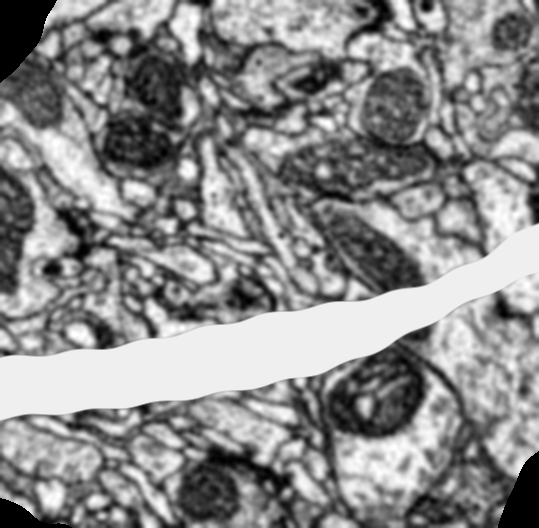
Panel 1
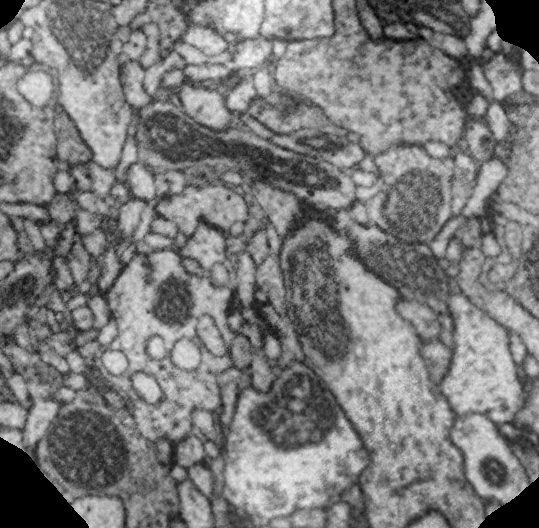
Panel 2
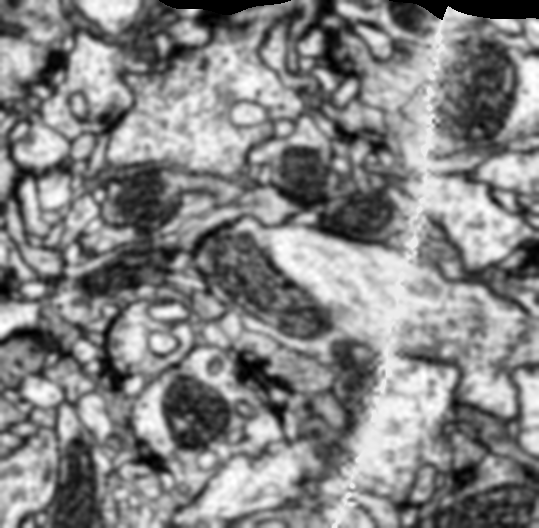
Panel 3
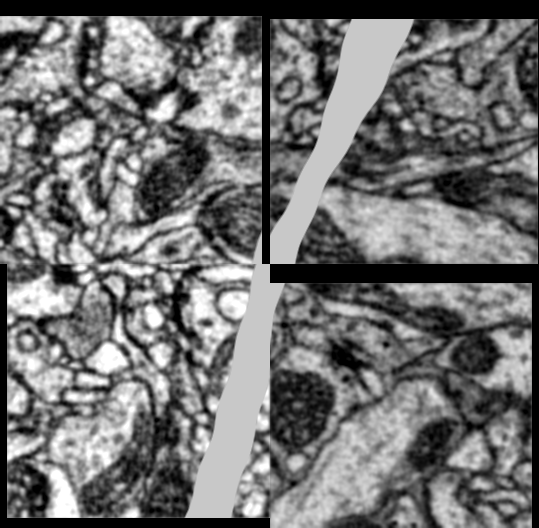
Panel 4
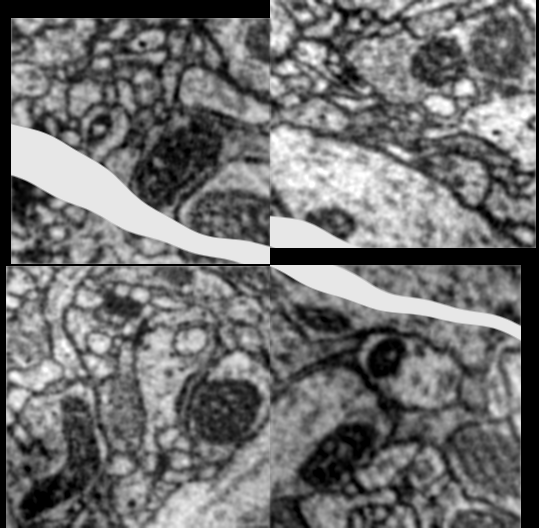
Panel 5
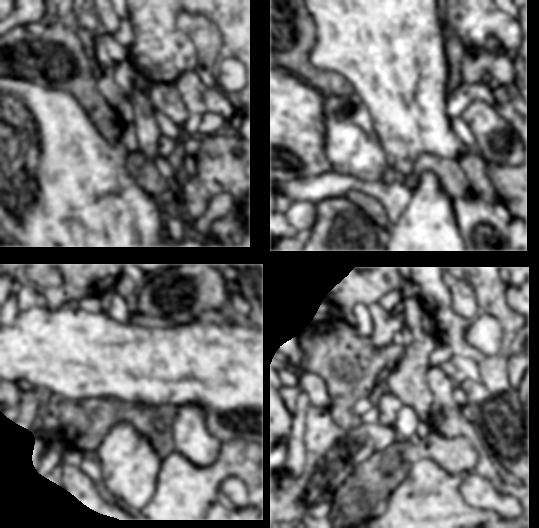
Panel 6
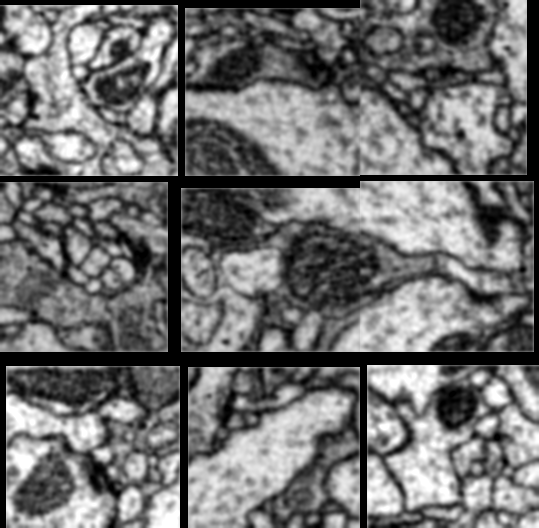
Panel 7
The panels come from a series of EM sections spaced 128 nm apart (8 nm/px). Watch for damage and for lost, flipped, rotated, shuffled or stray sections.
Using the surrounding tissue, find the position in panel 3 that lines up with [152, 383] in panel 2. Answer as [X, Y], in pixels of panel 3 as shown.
[237, 484]

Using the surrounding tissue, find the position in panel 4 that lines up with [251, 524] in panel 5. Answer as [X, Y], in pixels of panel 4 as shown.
[342, 523]

